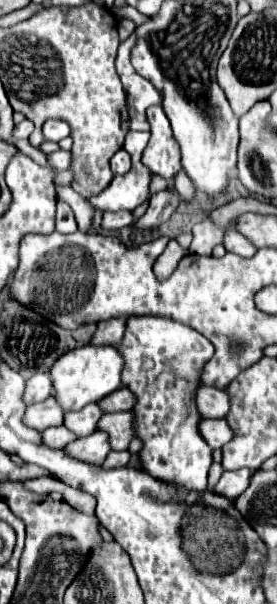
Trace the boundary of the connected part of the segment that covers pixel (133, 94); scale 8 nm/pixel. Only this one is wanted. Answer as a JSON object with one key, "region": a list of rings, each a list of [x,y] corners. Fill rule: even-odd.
{"region":[[[131,35],[125,43],[121,43],[119,55],[117,55],[117,73],[119,73],[125,93],[127,93],[129,129],[131,131],[149,131],[145,111],[153,103],[161,103],[161,95],[145,77],[137,75],[137,71],[129,63],[129,51],[131,51],[133,43],[135,43],[135,35]]]}

